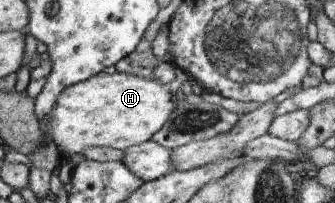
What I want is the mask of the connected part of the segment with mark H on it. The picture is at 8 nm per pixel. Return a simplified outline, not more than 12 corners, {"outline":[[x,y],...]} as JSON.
{"outline":[[102,72],[43,127],[63,158],[151,141],[181,105],[168,84]]}

